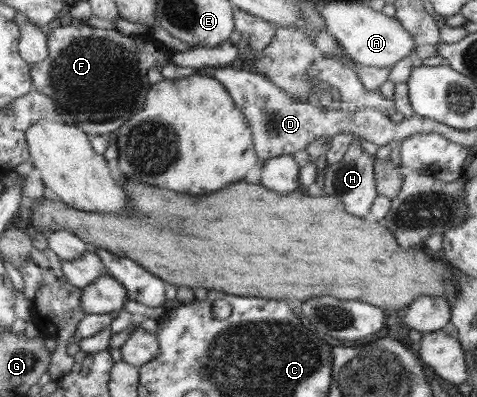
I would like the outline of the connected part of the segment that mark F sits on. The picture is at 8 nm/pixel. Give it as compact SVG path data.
M76 21L66 27L57 27L48 33L50 55L46 61L33 63L32 79L39 93L45 93L57 104L59 120L66 125L83 129L88 135L110 134L128 123L135 113L143 111L152 83L149 73L162 71L172 63L173 53L147 30L144 34L123 35L117 29L93 29L85 22Z

